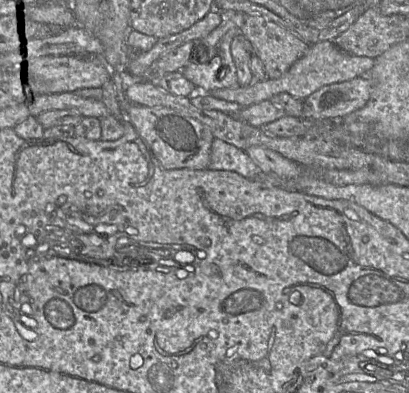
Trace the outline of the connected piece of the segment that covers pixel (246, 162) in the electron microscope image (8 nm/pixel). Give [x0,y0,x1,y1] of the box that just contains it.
[207,138,260,179]

